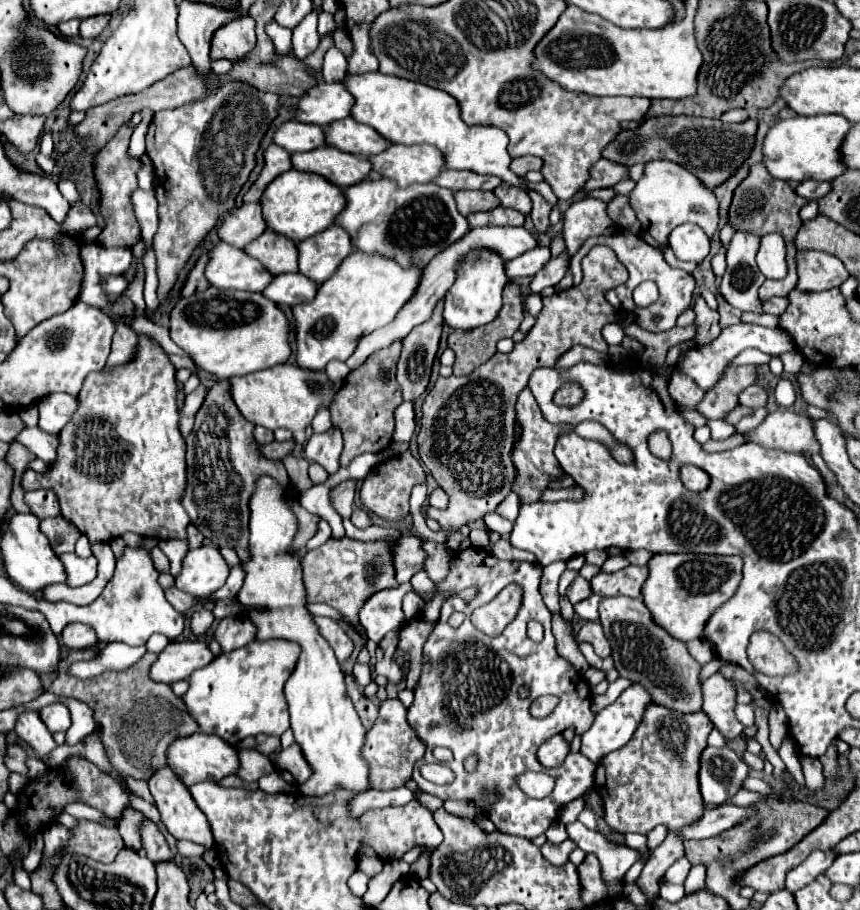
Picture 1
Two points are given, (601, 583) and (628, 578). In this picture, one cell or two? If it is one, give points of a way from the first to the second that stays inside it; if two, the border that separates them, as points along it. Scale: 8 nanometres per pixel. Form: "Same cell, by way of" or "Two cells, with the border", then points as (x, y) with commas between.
Same cell, by way of (620, 582)

